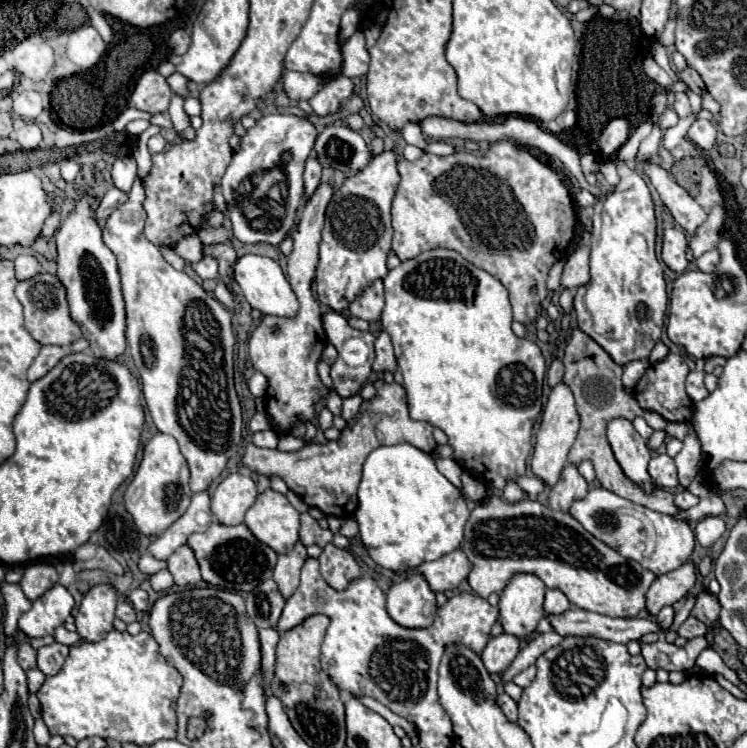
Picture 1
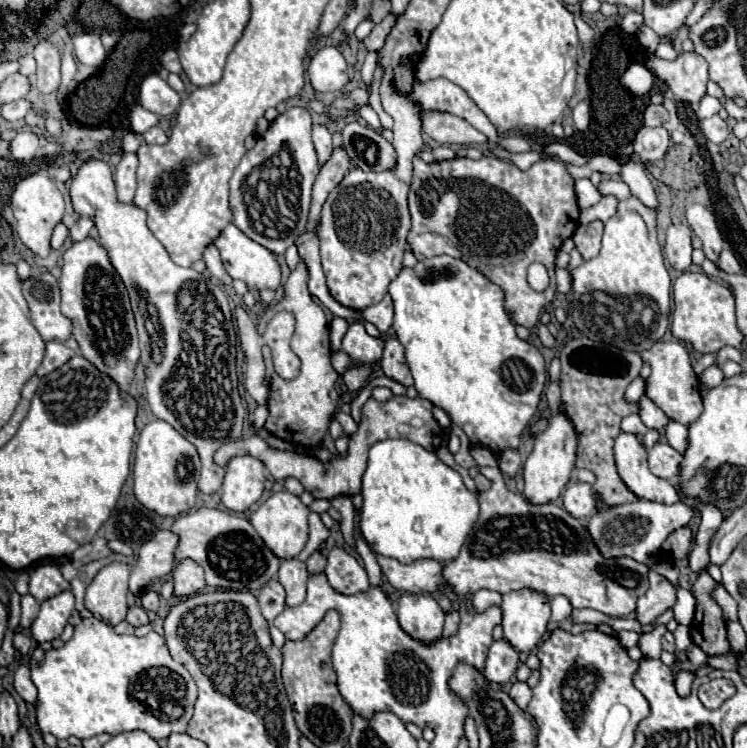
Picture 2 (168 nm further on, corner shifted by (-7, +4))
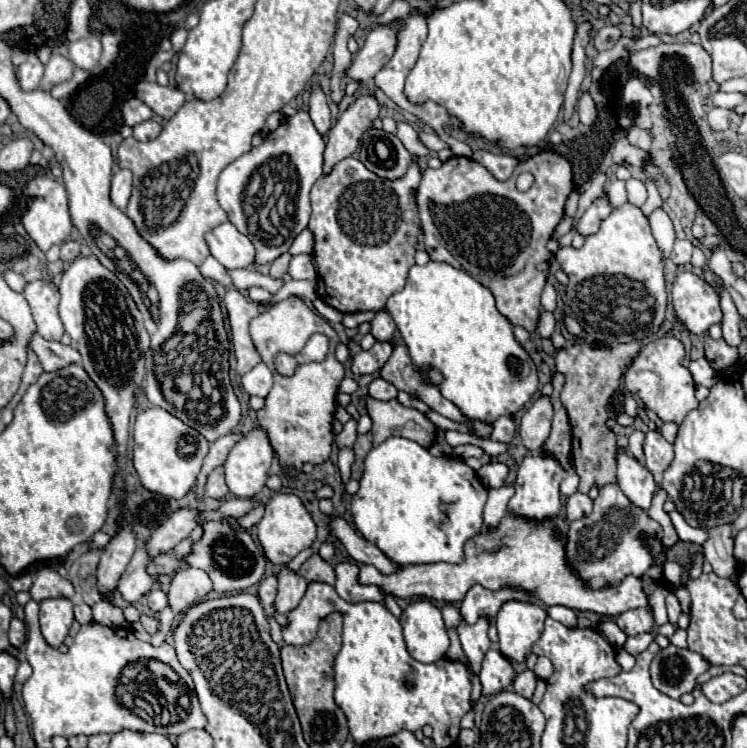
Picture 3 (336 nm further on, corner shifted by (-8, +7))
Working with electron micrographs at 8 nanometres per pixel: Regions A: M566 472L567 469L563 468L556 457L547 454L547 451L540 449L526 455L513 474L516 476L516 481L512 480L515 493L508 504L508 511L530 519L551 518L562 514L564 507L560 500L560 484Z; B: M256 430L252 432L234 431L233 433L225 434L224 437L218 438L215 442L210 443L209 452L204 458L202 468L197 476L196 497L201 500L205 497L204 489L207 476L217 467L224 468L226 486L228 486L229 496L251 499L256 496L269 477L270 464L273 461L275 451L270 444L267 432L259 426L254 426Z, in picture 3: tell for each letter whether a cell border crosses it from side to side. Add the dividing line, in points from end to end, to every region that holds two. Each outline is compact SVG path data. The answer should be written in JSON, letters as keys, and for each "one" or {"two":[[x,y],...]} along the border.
{"A":"one","B":{"two":[[244,432],[242,437],[229,450],[223,465]]}}

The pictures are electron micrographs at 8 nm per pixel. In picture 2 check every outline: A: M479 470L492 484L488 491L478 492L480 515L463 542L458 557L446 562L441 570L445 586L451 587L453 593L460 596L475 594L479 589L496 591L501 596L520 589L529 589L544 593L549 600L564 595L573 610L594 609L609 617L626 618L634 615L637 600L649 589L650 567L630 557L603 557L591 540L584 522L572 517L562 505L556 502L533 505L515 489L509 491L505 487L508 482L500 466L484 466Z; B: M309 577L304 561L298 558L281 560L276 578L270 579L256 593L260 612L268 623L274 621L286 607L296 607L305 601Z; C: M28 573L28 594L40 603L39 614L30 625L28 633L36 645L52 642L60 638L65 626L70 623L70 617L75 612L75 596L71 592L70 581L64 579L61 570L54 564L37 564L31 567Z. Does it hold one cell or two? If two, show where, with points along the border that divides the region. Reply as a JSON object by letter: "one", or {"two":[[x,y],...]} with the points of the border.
{"A":"one","B":{"two":[[276,578],[284,588],[284,602],[286,606]]},"C":{"two":[[70,590],[63,590],[47,597],[40,604]]}}

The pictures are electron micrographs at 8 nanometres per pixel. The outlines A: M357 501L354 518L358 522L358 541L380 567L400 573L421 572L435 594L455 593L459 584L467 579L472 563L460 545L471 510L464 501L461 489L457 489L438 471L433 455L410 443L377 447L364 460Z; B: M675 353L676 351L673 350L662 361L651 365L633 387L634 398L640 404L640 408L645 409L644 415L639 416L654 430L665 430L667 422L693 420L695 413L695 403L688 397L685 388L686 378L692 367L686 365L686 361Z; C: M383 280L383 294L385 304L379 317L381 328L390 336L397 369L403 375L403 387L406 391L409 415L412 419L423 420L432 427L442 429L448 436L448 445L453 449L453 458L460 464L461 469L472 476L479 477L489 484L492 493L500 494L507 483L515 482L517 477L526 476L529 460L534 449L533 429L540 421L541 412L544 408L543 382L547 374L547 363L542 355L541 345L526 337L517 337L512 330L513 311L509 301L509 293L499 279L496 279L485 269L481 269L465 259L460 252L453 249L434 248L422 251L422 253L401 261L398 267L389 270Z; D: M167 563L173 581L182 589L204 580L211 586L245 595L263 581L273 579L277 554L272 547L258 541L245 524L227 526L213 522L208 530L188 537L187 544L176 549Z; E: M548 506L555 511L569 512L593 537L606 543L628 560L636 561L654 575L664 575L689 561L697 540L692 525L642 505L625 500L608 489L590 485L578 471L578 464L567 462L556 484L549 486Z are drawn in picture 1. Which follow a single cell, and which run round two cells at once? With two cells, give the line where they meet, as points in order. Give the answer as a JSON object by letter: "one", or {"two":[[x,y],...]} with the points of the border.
{"A":{"two":[[459,548],[456,547],[433,560],[422,562],[416,570]]},"B":{"two":[[645,410],[655,410],[667,421]]},"C":"one","D":{"two":[[186,544],[192,550],[202,579]]},"E":{"two":[[590,485],[583,496],[570,504],[569,511]]}}

